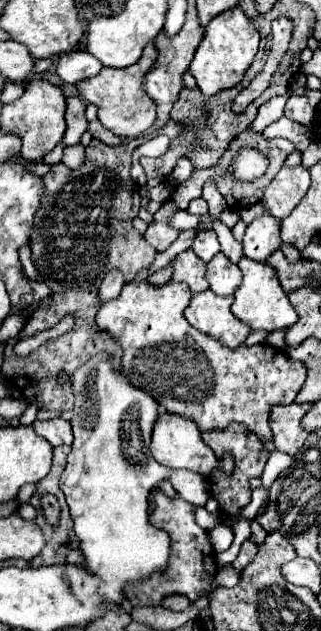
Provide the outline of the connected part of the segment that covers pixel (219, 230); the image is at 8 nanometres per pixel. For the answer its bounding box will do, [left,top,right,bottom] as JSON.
[212,219,244,264]

